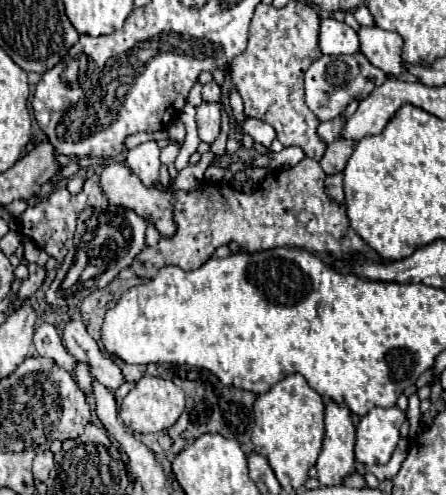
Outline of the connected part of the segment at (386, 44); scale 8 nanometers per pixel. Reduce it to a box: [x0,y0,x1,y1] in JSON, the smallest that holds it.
[359,26,405,76]

